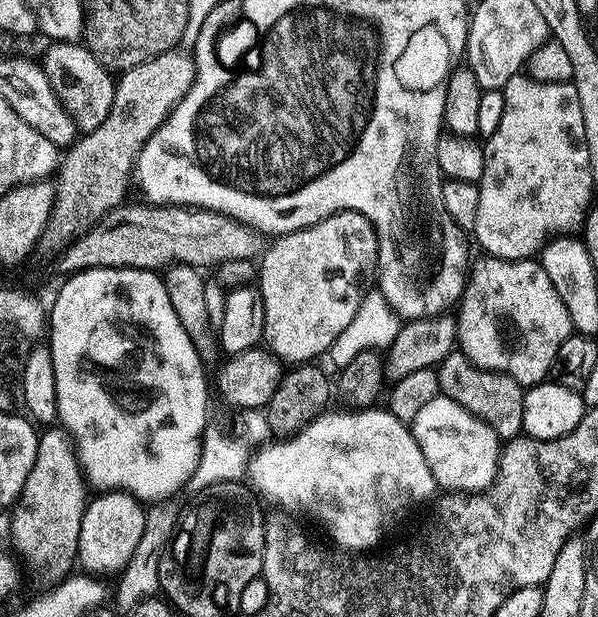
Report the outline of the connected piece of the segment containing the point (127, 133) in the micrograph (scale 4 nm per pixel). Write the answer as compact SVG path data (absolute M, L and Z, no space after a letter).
M187 49L167 50L134 68L123 71L115 79L116 91L114 104L110 104L110 112L106 112L106 120L98 124L98 128L81 133L79 138L61 157L58 173L55 175L56 199L50 212L50 220L39 245L48 250L58 252L79 234L84 234L100 219L106 217L114 207L125 201L124 193L128 190L128 182L133 181L136 161L142 148L156 134L156 129L163 126L173 108L186 96L186 92L196 79L196 59Z

